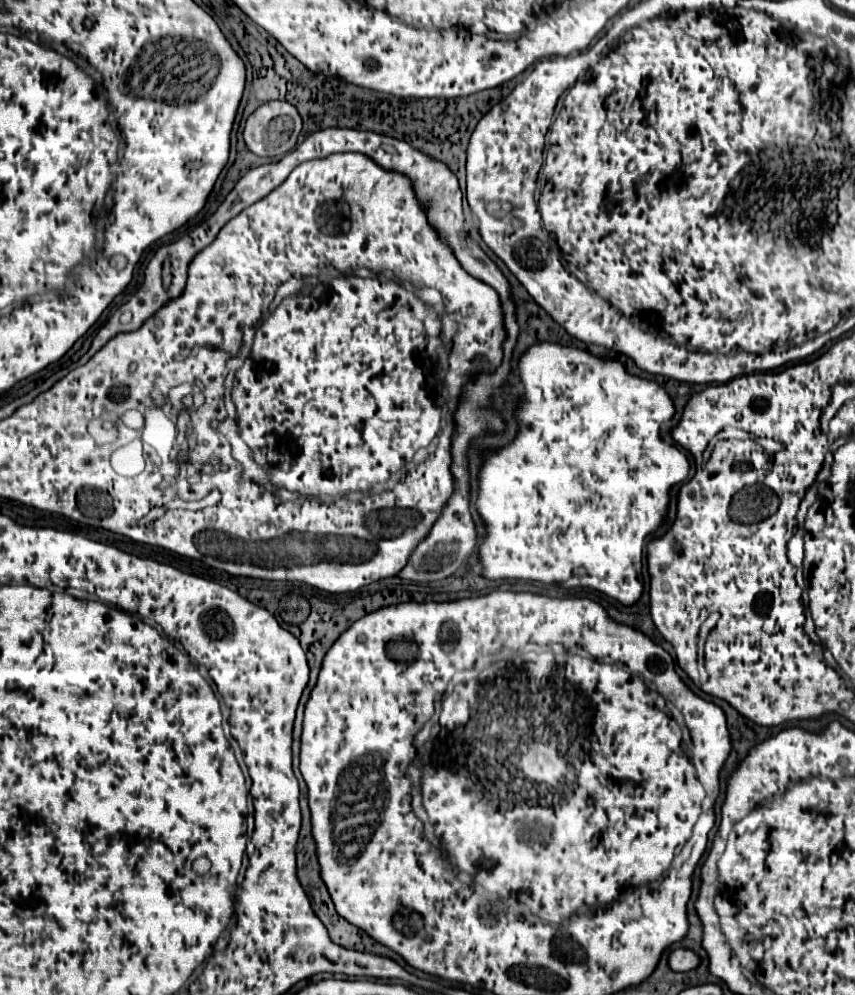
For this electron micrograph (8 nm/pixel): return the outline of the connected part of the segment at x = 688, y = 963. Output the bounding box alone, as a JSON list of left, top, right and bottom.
[668,948,700,972]

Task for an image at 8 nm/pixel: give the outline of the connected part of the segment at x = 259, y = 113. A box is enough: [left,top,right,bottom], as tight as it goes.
[244,100,302,158]

